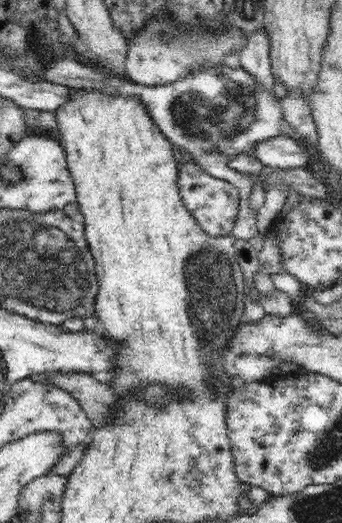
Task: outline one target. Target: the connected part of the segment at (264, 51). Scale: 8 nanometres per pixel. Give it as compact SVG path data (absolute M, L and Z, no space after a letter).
M265 27L248 36L247 45L242 49L237 65L245 68L264 83L267 88L273 88L277 80L273 74L273 63L271 62L271 38Z

